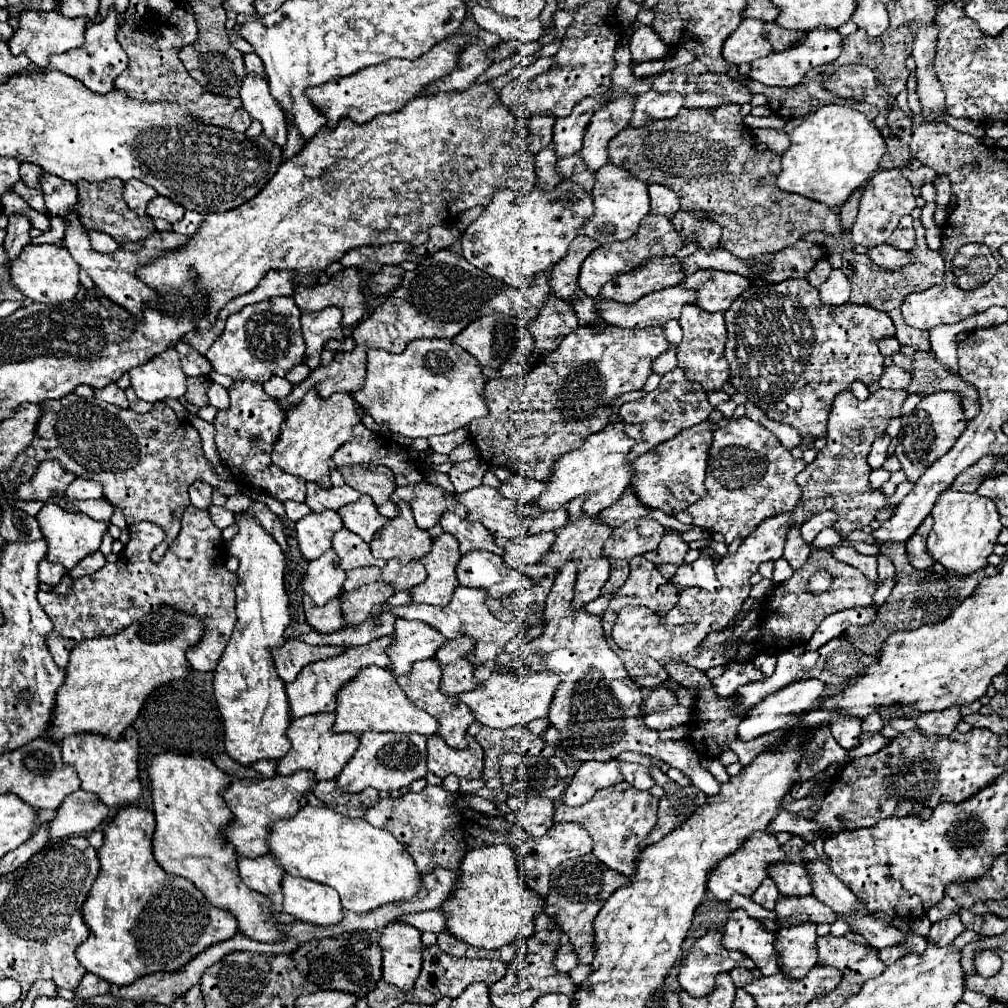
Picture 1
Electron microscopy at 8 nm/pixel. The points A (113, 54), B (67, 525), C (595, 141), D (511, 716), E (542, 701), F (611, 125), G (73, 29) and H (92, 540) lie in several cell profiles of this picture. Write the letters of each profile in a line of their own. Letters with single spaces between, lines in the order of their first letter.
A
B H
C F
D E
G

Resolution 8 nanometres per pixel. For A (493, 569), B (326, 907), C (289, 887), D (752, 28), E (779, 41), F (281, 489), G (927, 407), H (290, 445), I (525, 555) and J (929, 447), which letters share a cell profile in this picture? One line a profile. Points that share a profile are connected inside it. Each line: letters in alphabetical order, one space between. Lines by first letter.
A
B C
D
E
F
G J
H
I

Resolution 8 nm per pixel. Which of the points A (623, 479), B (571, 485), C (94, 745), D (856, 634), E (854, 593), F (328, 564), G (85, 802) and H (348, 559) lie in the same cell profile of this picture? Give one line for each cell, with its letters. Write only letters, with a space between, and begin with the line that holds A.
A B
C
D
E
F
G
H

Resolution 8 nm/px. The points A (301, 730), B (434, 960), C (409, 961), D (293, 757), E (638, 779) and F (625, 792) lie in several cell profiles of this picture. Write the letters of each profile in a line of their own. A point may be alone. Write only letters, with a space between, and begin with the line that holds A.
A D
B
C
E
F

